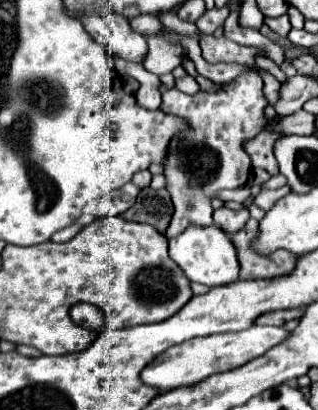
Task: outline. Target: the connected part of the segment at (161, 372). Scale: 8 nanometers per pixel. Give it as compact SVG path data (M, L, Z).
M255 325L245 331L237 331L237 333L217 333L217 335L209 335L209 337L195 337L195 339L175 345L175 347L167 349L165 353L161 353L159 357L155 357L141 371L141 381L145 385L151 385L157 391L165 393L175 387L197 383L213 373L241 367L247 361L263 355L267 349L271 349L273 345L283 341L285 337L287 337L287 331L283 327L261 327L261 325Z

